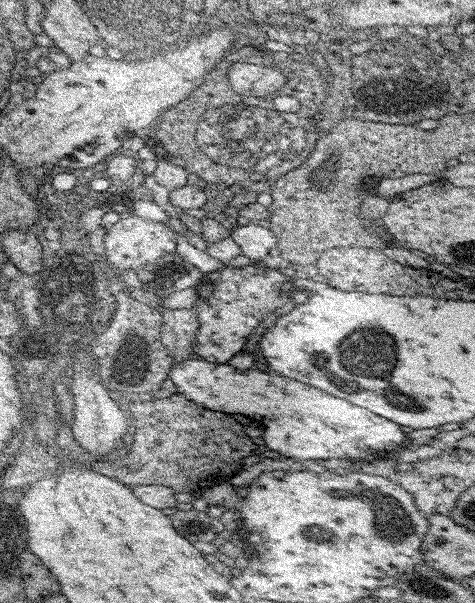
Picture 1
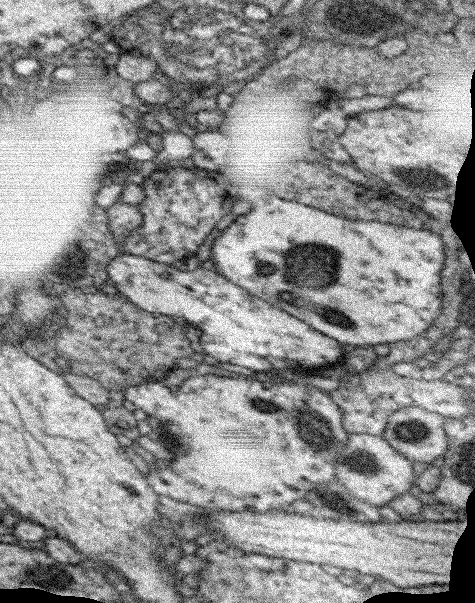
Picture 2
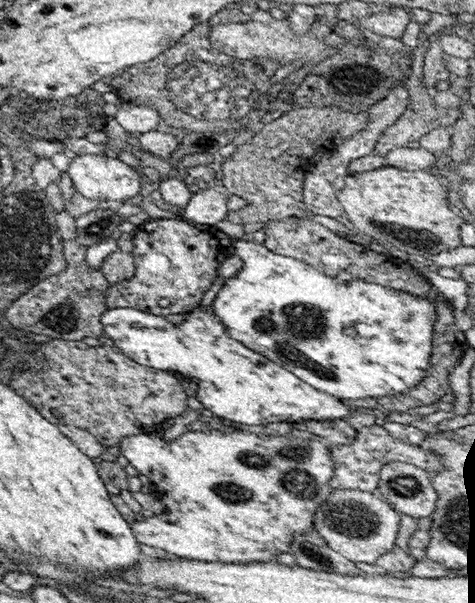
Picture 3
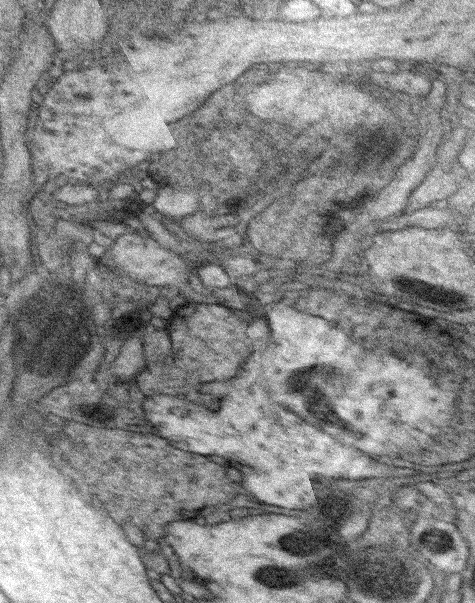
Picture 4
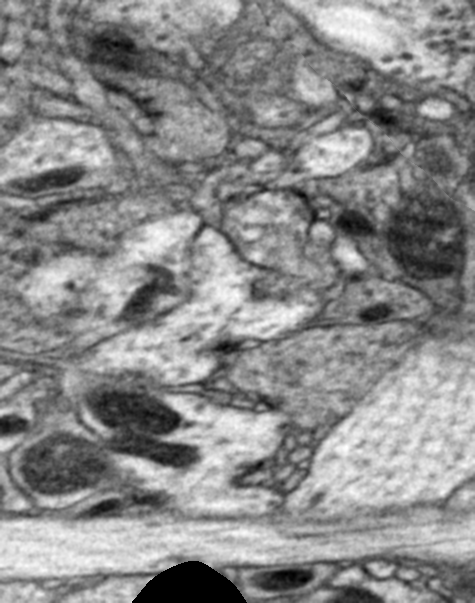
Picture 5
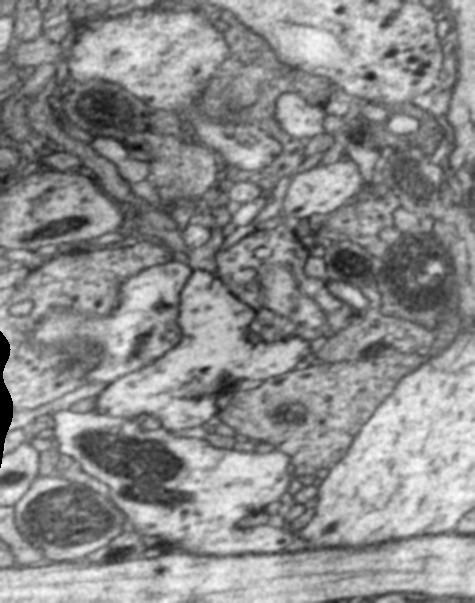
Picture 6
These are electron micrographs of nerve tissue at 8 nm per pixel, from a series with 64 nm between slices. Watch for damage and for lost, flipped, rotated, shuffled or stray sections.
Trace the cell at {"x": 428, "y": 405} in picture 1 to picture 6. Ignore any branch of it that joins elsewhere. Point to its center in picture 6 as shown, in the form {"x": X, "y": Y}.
{"x": 145, "y": 327}

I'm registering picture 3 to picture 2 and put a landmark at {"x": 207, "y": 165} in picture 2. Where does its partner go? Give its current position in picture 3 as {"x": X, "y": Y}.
{"x": 203, "y": 219}

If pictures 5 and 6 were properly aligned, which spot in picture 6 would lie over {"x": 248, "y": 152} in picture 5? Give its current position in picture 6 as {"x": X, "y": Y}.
{"x": 239, "y": 194}

